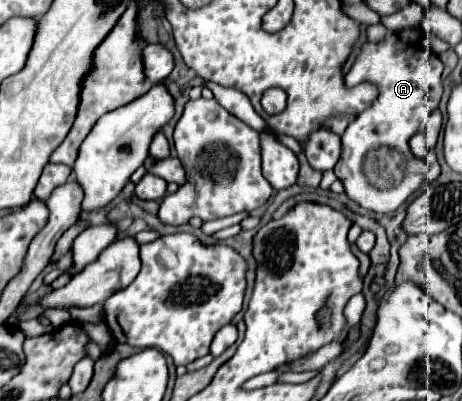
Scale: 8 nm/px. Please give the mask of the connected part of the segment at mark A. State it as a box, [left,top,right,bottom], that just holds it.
[335,28,443,214]

